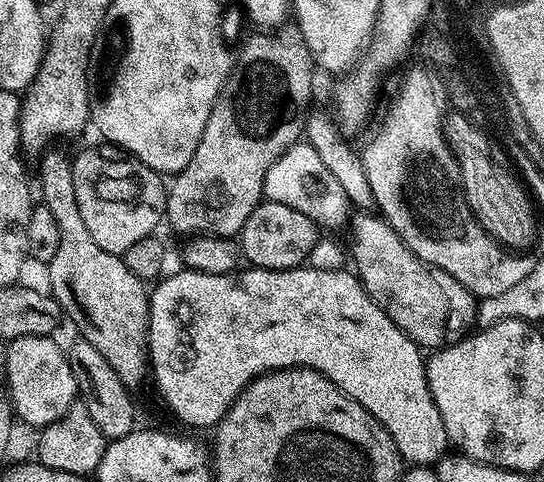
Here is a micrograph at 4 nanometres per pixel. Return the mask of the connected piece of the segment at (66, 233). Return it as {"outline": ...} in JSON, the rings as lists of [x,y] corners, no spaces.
{"outline":[[[50,153],[42,158],[39,185],[43,188],[42,204],[53,211],[53,219],[57,219],[57,227],[61,227],[61,243],[57,246],[57,255],[45,265],[47,281],[51,284],[49,292],[66,320],[68,317],[79,328],[78,336],[101,351],[105,363],[117,371],[117,379],[121,379],[126,389],[138,391],[143,380],[149,377],[147,332],[151,303],[148,286],[125,267],[120,254],[97,247],[81,220],[81,207],[77,207],[71,161],[63,153]]]}

